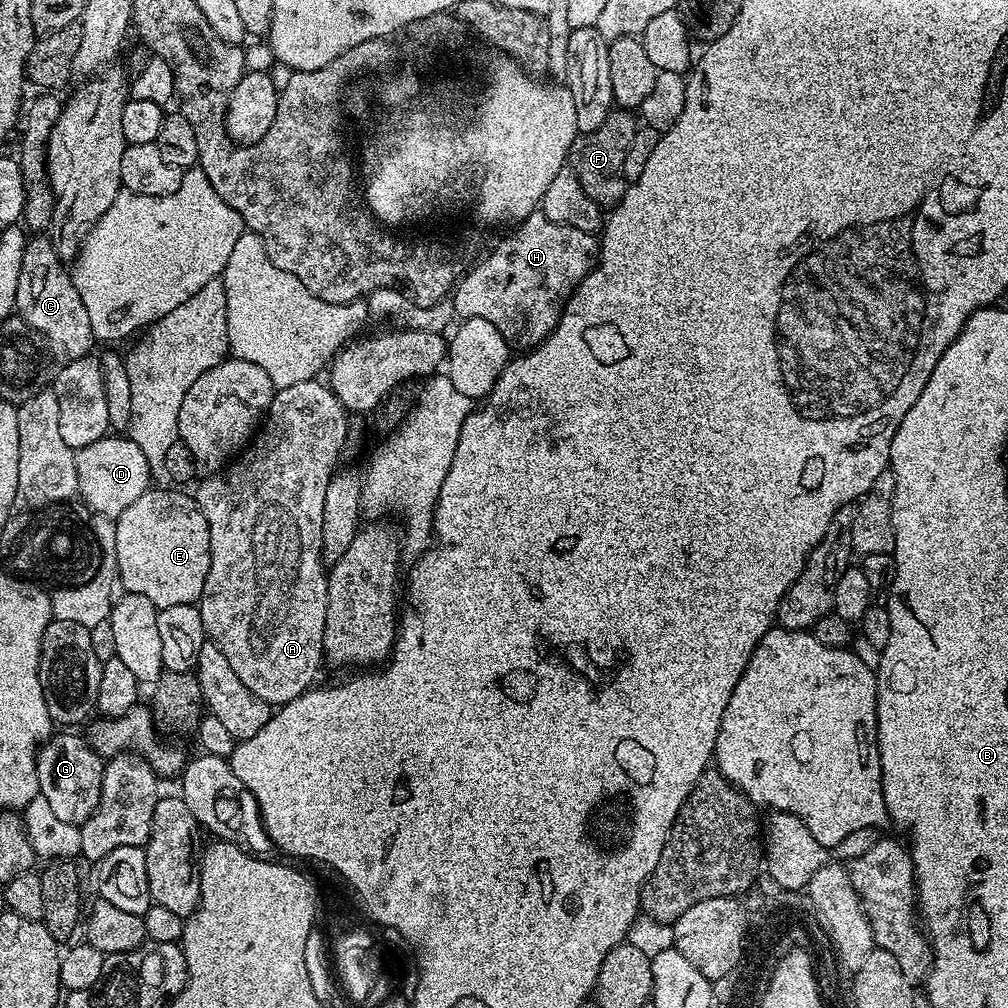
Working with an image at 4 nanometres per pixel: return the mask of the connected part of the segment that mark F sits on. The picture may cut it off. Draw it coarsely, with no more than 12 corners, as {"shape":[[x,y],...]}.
{"shape":[[619,106],[578,134],[567,167],[601,209],[624,197],[638,127]]}

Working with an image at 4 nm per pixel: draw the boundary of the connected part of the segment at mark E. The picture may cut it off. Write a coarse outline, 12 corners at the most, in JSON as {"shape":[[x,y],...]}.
{"shape":[[149,488],[115,519],[119,583],[158,610],[197,603],[209,524]]}

